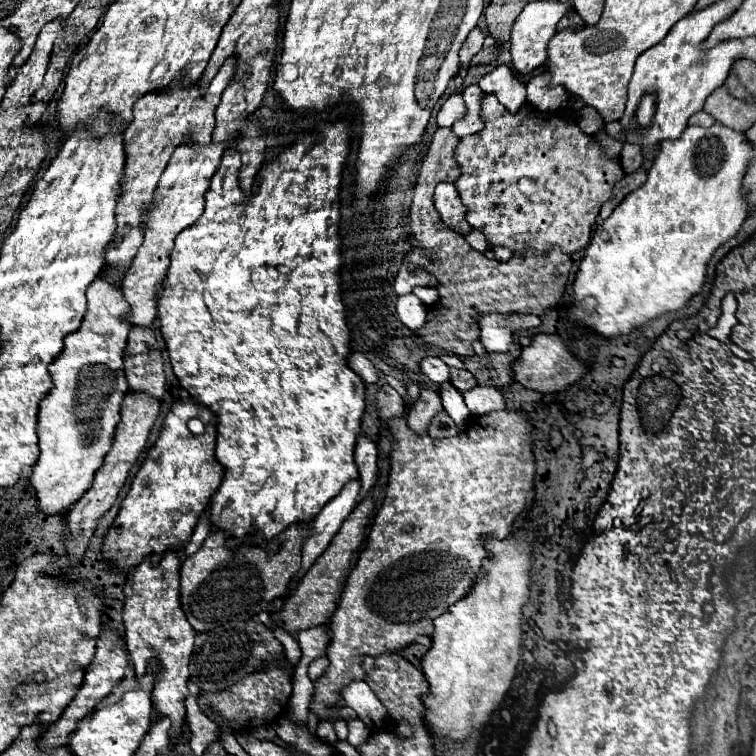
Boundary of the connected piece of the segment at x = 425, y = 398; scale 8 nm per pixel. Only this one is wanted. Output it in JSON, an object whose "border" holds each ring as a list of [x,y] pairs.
{"border":[[[424,388],[420,392],[420,400],[412,406],[412,410],[406,416],[406,422],[410,426],[410,430],[418,436],[426,436],[428,434],[428,426],[432,422],[432,418],[442,410],[442,400],[440,394],[432,388]]]}

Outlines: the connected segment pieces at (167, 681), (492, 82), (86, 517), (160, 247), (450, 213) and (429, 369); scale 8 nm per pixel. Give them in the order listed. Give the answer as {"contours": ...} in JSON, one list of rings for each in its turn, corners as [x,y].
{"contours":[[[[168,550],[160,554],[160,560],[142,560],[130,578],[132,596],[125,601],[123,609],[123,623],[126,628],[126,646],[128,654],[132,656],[132,664],[136,668],[136,676],[146,672],[146,664],[156,660],[160,670],[156,674],[152,702],[158,714],[168,716],[172,720],[172,736],[176,736],[182,728],[186,708],[184,698],[188,696],[188,662],[194,648],[194,628],[188,624],[182,604],[180,604],[180,564],[182,552]]],[[[500,64],[484,74],[478,82],[484,92],[494,92],[510,112],[516,112],[526,102],[526,84],[512,72],[510,66]]],[[[128,392],[126,394],[126,398],[122,402],[122,410],[120,410],[122,420],[120,420],[120,424],[116,428],[116,436],[114,436],[112,448],[106,454],[102,468],[96,472],[96,480],[92,482],[92,488],[84,492],[84,496],[70,508],[70,512],[66,516],[68,518],[68,530],[66,532],[72,536],[70,542],[66,544],[66,550],[76,560],[82,558],[82,554],[84,554],[84,550],[88,546],[88,540],[90,540],[94,528],[96,528],[96,520],[110,510],[110,506],[114,504],[120,488],[124,486],[130,468],[134,466],[134,462],[138,460],[142,448],[146,446],[148,434],[150,434],[150,430],[152,430],[152,426],[156,422],[158,412],[160,412],[160,402],[154,396],[148,396],[146,392]]],[[[186,138],[178,148],[174,150],[160,182],[154,192],[152,208],[144,220],[144,242],[138,248],[138,254],[132,260],[132,266],[128,268],[122,290],[126,296],[126,302],[132,306],[130,322],[138,326],[152,326],[156,318],[156,304],[158,296],[162,292],[162,282],[166,278],[166,272],[170,268],[170,252],[174,248],[174,238],[192,222],[196,222],[204,212],[204,192],[210,186],[210,178],[216,172],[220,164],[220,156],[226,148],[226,142],[210,142],[206,146],[196,144],[192,138]]],[[[440,182],[434,192],[434,206],[440,214],[440,220],[456,230],[458,234],[468,234],[470,226],[464,218],[464,204],[460,202],[458,190],[452,182]]],[[[428,356],[420,362],[422,366],[422,372],[432,380],[432,382],[438,382],[438,384],[444,384],[444,382],[450,382],[450,366],[446,362],[442,362],[438,356]]]]}

